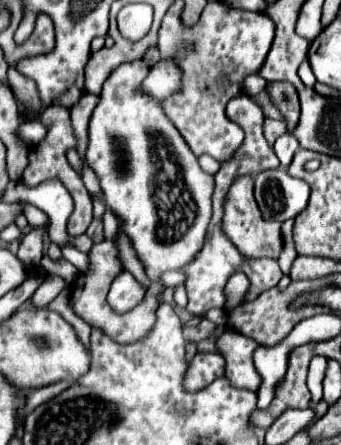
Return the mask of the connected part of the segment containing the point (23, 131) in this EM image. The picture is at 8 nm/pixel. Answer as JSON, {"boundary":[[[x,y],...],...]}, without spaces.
{"boundary":[[[39,121],[21,123],[21,127],[19,127],[19,137],[23,137],[27,141],[27,145],[37,145],[45,137],[45,133],[47,133],[47,129],[43,129]]]}

